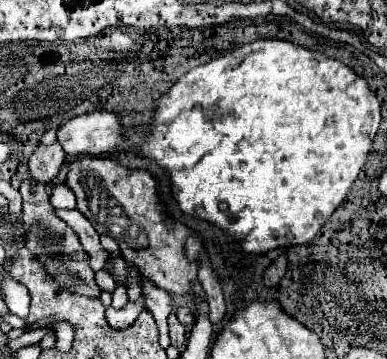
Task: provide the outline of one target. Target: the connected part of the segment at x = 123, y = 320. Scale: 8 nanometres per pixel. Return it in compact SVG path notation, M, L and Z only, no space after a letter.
M129 303L121 311L109 307L107 309L107 321L113 325L113 329L127 329L133 325L137 315L145 309L145 303Z

